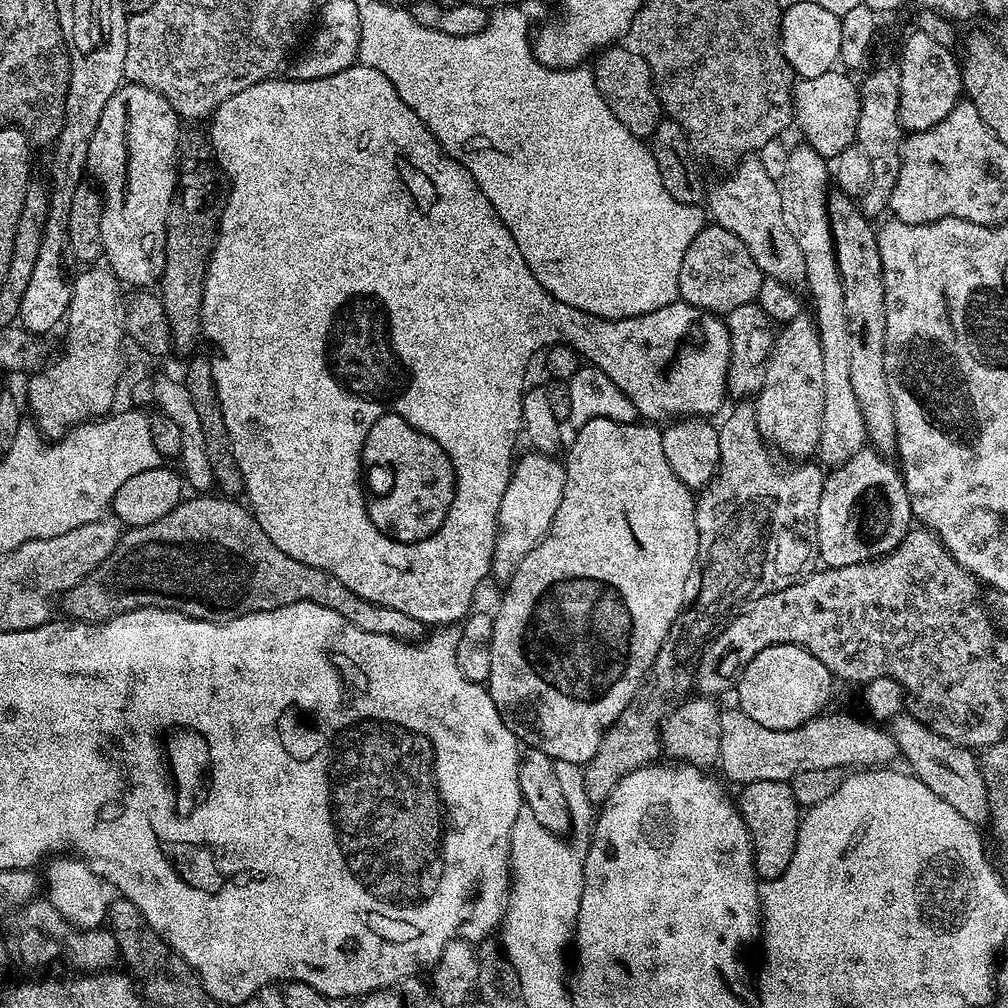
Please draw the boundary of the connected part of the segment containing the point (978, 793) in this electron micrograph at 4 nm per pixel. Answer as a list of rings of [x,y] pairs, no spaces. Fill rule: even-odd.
[[[900,714],[891,721],[890,731],[896,745],[900,747],[900,756],[908,759],[907,767],[911,775],[917,776],[922,783],[930,786],[942,802],[950,802],[962,818],[972,824],[984,826],[989,823],[988,784],[984,781],[984,770],[977,753],[970,748],[950,742],[907,714]]]

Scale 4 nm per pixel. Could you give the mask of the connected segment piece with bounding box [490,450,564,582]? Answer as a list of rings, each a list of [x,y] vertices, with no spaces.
[[[528,450],[524,457],[515,461],[512,469],[512,477],[506,486],[506,494],[502,494],[502,506],[496,519],[498,531],[496,533],[496,545],[492,555],[491,579],[507,582],[511,580],[514,570],[519,567],[522,558],[542,542],[542,538],[550,530],[554,522],[554,514],[558,514],[558,502],[562,502],[562,490],[564,489],[564,466],[555,455],[546,452]]]

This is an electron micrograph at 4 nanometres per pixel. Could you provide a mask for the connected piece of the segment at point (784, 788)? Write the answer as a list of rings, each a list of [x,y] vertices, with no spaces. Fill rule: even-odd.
[[[763,780],[743,785],[739,789],[738,807],[746,830],[752,839],[752,863],[761,881],[778,878],[790,866],[798,842],[798,830],[802,819],[802,809],[796,803],[791,783],[783,780]]]

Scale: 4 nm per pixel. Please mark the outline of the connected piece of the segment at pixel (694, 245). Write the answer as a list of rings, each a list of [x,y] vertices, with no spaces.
[[[712,222],[701,228],[682,258],[682,270],[678,274],[678,296],[705,312],[727,314],[738,306],[753,303],[760,295],[765,278],[754,258],[750,258],[747,246],[737,236],[730,234],[730,230]]]

